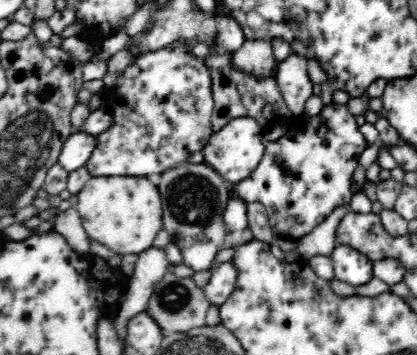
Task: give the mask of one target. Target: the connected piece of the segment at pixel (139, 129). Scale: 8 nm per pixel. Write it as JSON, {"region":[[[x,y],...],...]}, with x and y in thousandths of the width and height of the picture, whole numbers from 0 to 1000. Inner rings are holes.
{"region":[[[422,115],[376,144],[326,158],[326,175],[302,192],[271,248],[254,248],[252,301],[269,324],[269,355],[233,383],[233,408],[209,456],[223,499],[355,496],[386,490],[475,428],[499,406],[511,377],[508,318],[516,287],[508,270],[504,197],[487,163],[465,163],[439,146],[444,115]]]}

